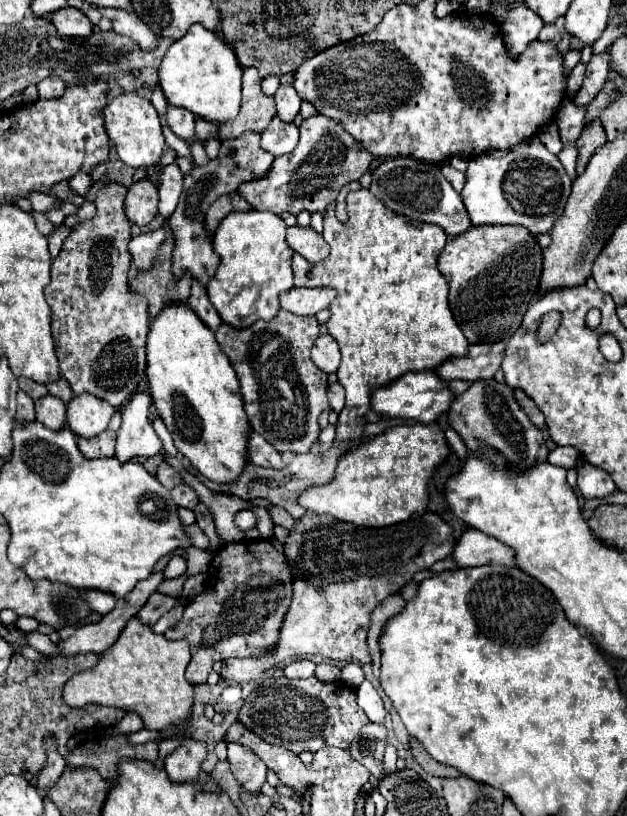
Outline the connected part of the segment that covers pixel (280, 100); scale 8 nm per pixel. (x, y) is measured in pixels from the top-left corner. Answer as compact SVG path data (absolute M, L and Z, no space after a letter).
M280 84L280 88L276 90L274 94L274 100L276 100L276 108L278 108L278 116L284 120L284 122L292 122L300 110L300 96L296 94L294 86L284 86Z

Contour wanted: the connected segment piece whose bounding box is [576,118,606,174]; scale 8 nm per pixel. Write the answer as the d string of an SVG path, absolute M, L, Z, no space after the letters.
M596 118L594 122L590 122L590 124L582 130L582 134L580 134L580 138L576 140L576 144L578 144L576 172L582 174L582 172L586 170L586 166L588 166L590 156L592 156L602 144L606 144L606 132L604 132L602 122L600 122L598 118Z

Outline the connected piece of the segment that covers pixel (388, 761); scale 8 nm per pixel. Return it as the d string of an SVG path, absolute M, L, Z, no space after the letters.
M388 746L386 748L386 754L384 754L384 772L388 776L394 770L396 770L396 748L394 746Z

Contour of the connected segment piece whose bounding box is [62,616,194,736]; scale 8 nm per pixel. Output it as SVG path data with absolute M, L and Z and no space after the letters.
M134 616L120 638L100 654L98 662L90 670L74 674L64 684L64 702L80 708L88 702L102 706L122 706L138 712L148 730L166 730L166 736L174 736L174 728L184 724L192 712L192 684L184 678L184 670L190 662L190 646L184 640L166 640L164 634L156 634L152 626L140 622Z

